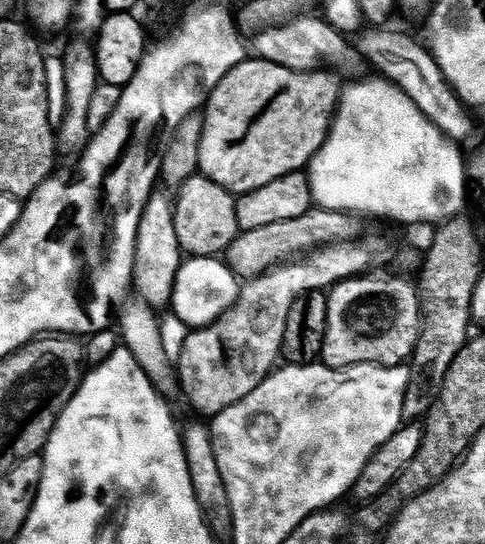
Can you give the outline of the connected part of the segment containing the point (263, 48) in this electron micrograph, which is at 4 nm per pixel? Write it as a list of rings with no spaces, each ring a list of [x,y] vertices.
[[[306,16],[303,20],[292,20],[283,26],[275,26],[257,33],[258,41],[254,44],[255,50],[258,51],[255,52],[257,59],[267,60],[276,66],[284,66],[288,70],[297,72],[333,70],[343,77],[345,77],[344,75],[358,76],[354,78],[366,76],[364,75],[366,68],[368,69],[366,57],[355,45],[353,48],[346,41],[349,39],[343,33],[337,32],[325,18],[318,17],[317,20],[314,16]]]

